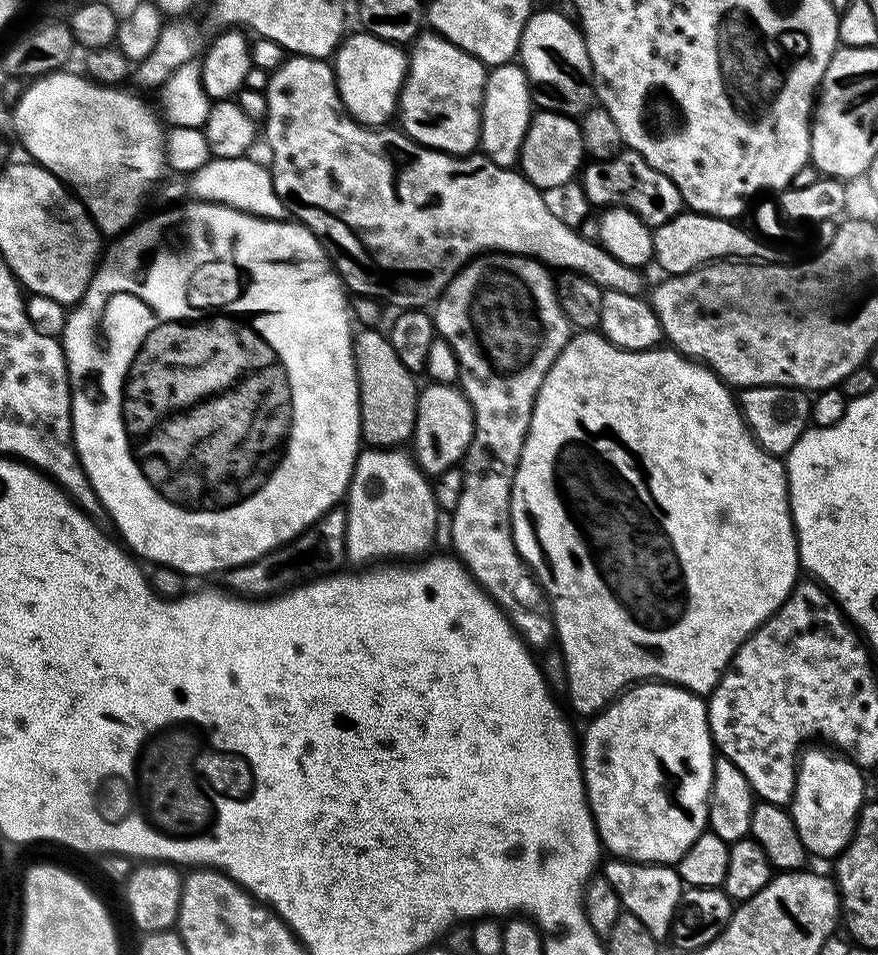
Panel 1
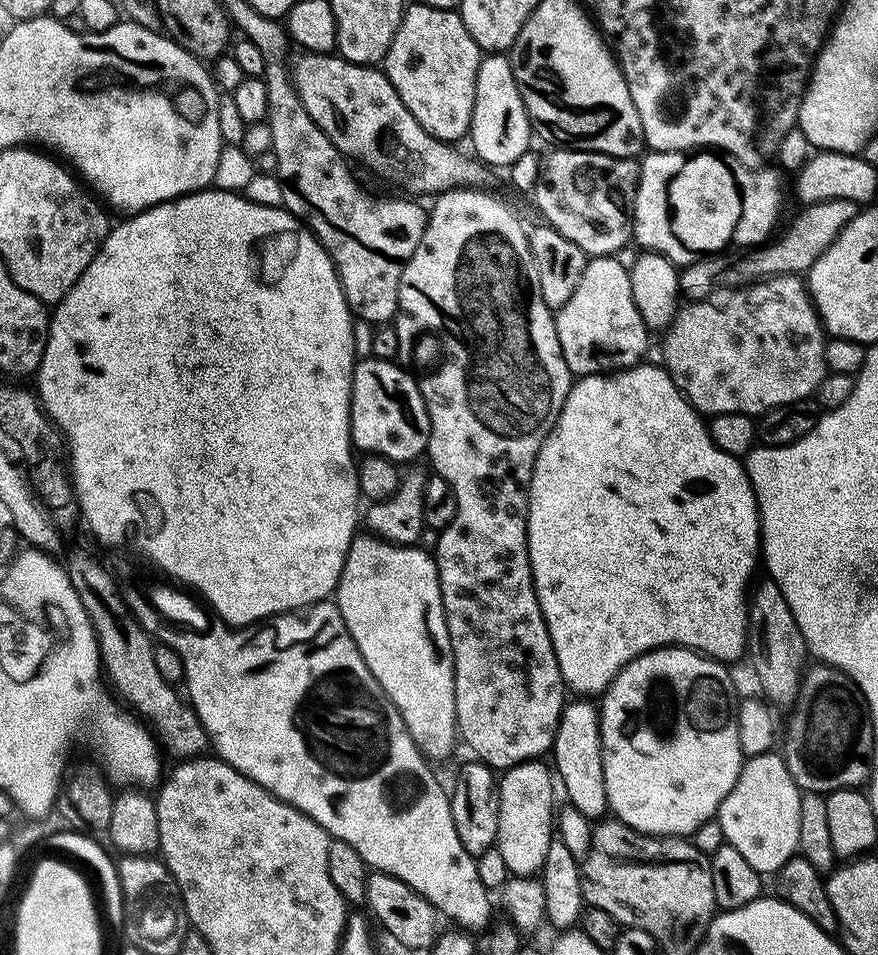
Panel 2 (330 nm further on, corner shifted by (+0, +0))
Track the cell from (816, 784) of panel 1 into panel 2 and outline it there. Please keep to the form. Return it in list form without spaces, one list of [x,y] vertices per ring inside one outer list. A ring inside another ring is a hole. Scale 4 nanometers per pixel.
[[[764,578],[751,589],[748,597],[748,642],[747,659],[752,659],[752,668],[756,671],[756,680],[762,691],[768,695],[767,703],[772,706],[785,704],[791,706],[796,702],[800,689],[800,677],[806,667],[806,649],[802,630],[798,630],[798,622],[794,622],[794,614],[790,614],[790,606],[786,606],[786,598],[782,598],[782,590],[771,578]]]

